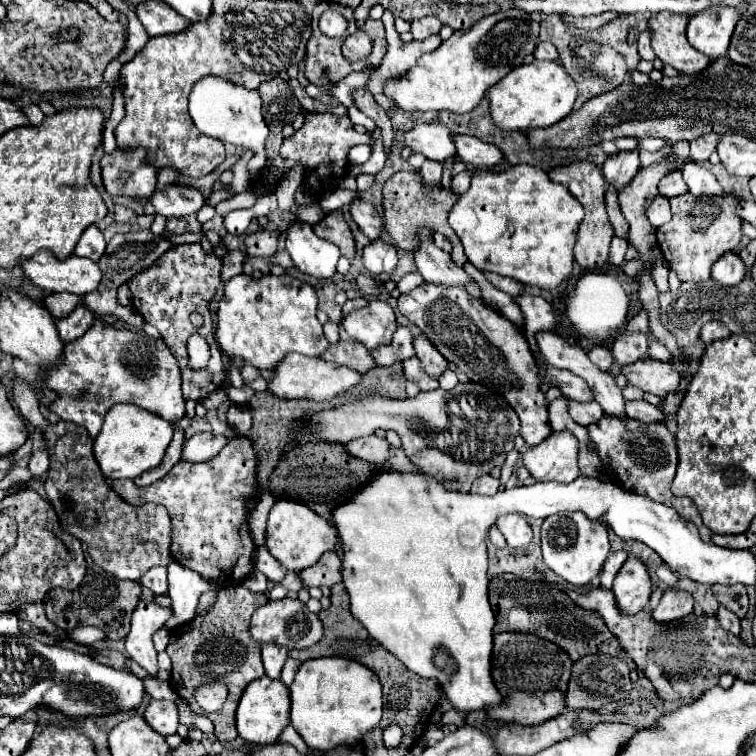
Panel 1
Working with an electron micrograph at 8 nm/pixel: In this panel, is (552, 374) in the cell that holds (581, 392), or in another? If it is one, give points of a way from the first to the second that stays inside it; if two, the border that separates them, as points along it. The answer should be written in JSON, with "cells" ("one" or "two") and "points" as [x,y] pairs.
{"cells":"one","points":[[576,384]]}

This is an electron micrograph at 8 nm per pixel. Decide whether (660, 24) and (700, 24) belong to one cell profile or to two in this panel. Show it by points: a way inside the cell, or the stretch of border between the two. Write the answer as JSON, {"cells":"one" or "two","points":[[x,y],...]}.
{"cells":"two","points":[[690,16],[689,24],[686,28],[687,39],[697,51],[704,53],[707,57],[712,57],[712,60]]}

